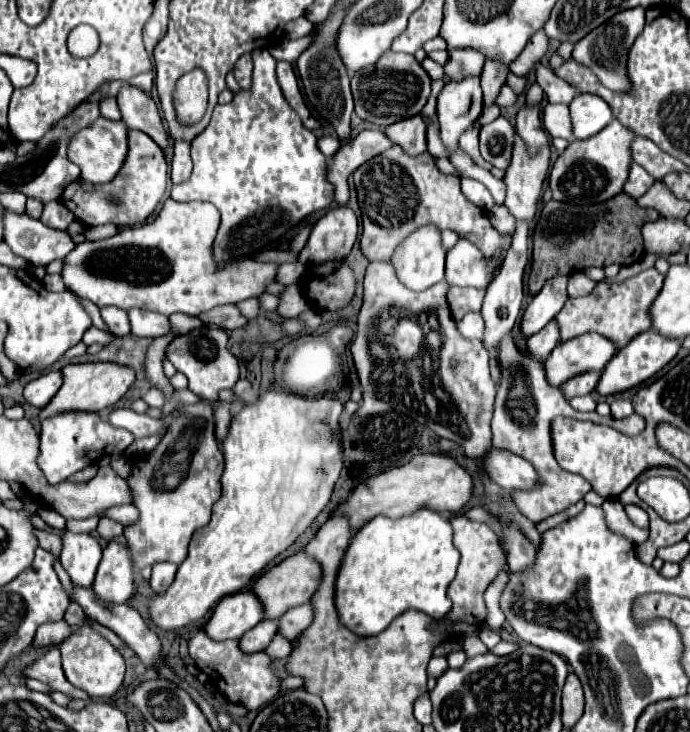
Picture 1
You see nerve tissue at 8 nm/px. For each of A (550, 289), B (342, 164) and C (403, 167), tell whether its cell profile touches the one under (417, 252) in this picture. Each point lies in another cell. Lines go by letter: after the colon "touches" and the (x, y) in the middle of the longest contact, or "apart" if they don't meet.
A: apart
B: apart
C: touches (410, 234)

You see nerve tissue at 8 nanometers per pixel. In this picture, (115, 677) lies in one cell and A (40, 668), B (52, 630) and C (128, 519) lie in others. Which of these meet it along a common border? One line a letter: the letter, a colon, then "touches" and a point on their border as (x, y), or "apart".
A: touches (67, 678)
B: touches (65, 638)
C: apart

